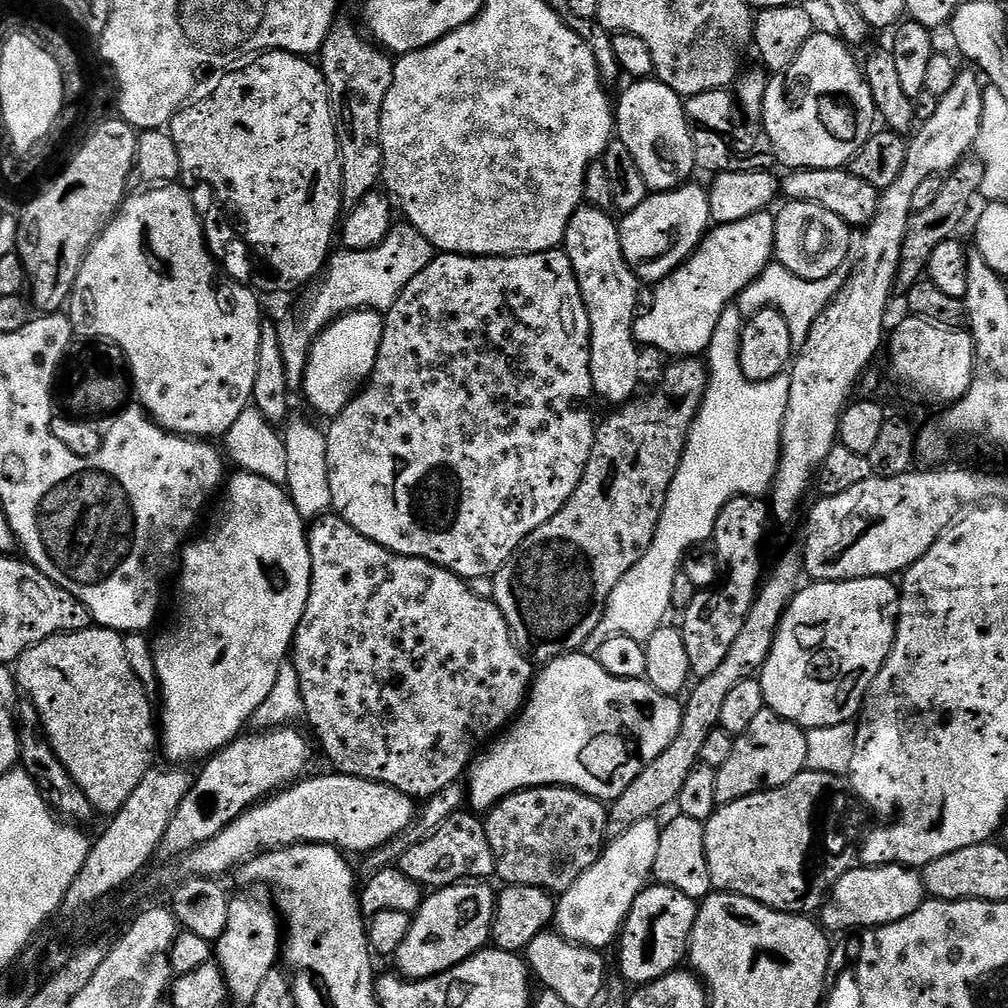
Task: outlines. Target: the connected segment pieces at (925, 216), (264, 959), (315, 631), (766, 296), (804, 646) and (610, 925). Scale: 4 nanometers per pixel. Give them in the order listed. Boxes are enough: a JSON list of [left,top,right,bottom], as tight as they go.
[[895,162,984,294],[214,895,282,1006],[290,514,534,798],[738,262,852,350],[758,576,900,730],[555,818,661,950]]

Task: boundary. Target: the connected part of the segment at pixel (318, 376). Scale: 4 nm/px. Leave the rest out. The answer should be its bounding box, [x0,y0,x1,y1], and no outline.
[302,308,384,418]

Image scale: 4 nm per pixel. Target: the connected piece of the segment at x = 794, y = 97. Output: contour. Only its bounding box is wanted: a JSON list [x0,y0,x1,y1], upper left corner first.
[762,31,878,170]

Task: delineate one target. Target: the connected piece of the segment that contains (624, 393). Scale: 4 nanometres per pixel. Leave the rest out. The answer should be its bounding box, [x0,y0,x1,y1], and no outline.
[562,206,642,406]

